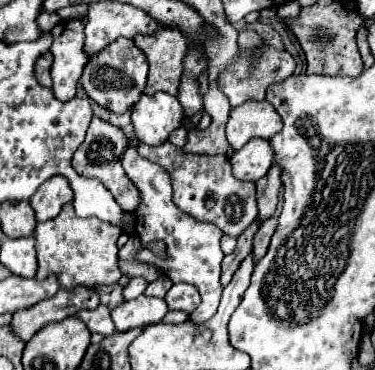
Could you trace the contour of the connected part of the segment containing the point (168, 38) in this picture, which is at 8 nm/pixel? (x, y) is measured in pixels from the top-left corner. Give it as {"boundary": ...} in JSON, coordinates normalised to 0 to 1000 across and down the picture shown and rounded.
{"boundary":[[[435,78],[408,95],[371,95],[355,105],[397,165],[397,214],[387,251],[419,246],[472,262],[477,219],[488,203],[488,154],[499,111],[477,78]]]}

